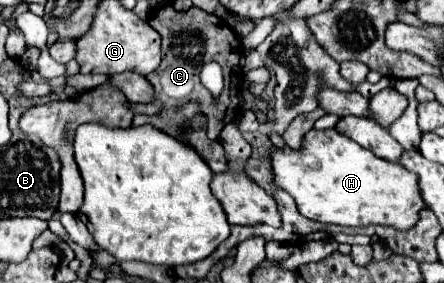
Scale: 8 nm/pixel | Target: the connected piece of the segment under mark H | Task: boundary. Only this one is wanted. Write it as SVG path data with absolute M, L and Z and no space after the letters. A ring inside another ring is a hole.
M310 130L302 150L274 148L274 182L292 194L302 216L338 226L392 226L410 230L426 202L420 194L418 176L396 162L378 158L358 142L336 130Z

